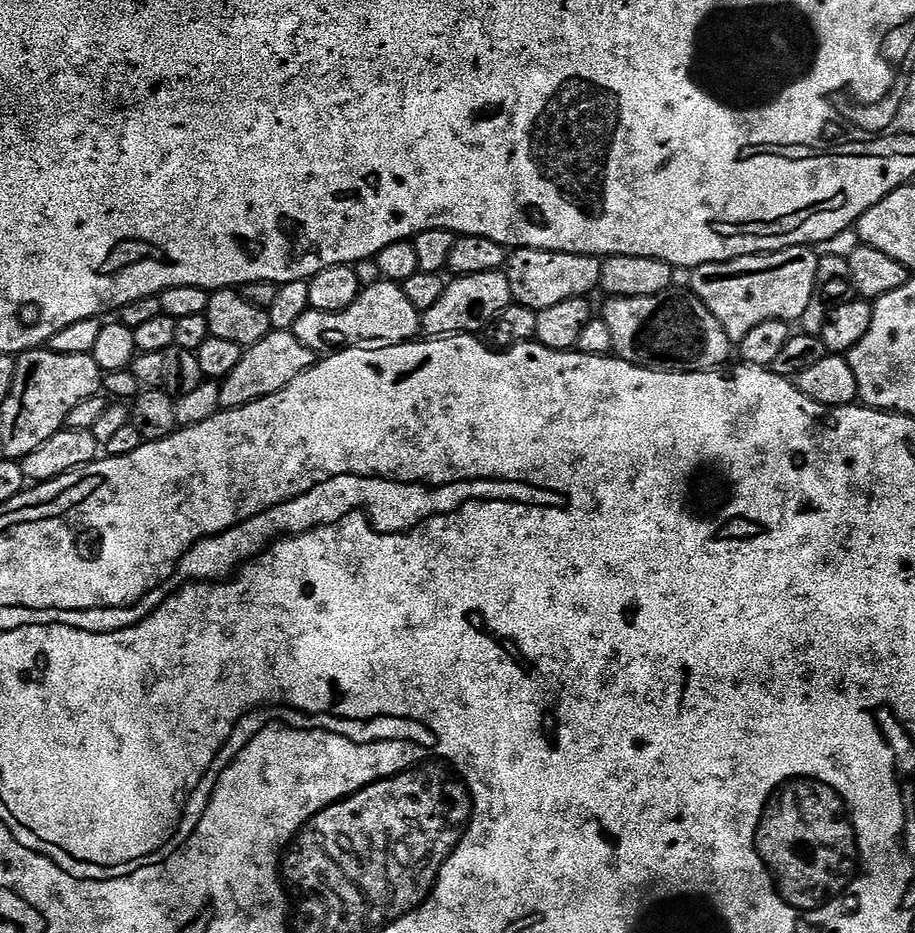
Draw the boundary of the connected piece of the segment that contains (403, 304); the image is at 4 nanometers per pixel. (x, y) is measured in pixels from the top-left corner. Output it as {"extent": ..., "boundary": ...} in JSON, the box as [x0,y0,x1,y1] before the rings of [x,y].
{"extent":[291,282,422,354],"boundary":[[[381,282],[363,289],[360,297],[350,306],[346,306],[346,310],[341,312],[310,310],[302,314],[302,318],[294,322],[291,332],[296,335],[298,342],[302,342],[302,346],[317,354],[324,354],[329,350],[373,352],[415,341],[421,335],[421,315],[422,313],[410,302],[410,298],[406,298],[401,285]]]}

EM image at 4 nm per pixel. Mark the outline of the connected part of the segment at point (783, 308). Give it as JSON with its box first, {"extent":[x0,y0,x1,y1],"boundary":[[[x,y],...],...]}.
{"extent":[691,244,820,342],"boundary":[[[799,244],[793,248],[783,248],[777,252],[762,252],[758,256],[743,256],[737,260],[727,260],[721,264],[703,264],[691,269],[692,295],[699,298],[722,322],[722,330],[726,330],[729,340],[738,342],[758,326],[758,322],[770,322],[771,320],[799,321],[800,315],[810,306],[810,298],[816,289],[816,275],[818,274],[818,262],[820,257],[816,255],[815,247]]]}

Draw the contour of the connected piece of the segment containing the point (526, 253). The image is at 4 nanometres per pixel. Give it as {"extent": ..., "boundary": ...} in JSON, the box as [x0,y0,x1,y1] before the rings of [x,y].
{"extent":[506,248,600,312],"boundary":[[[541,248],[515,249],[506,260],[512,299],[515,303],[541,312],[546,310],[546,306],[566,302],[566,298],[591,297],[591,292],[595,293],[600,287],[600,265],[597,257],[586,254],[551,252]]]}

